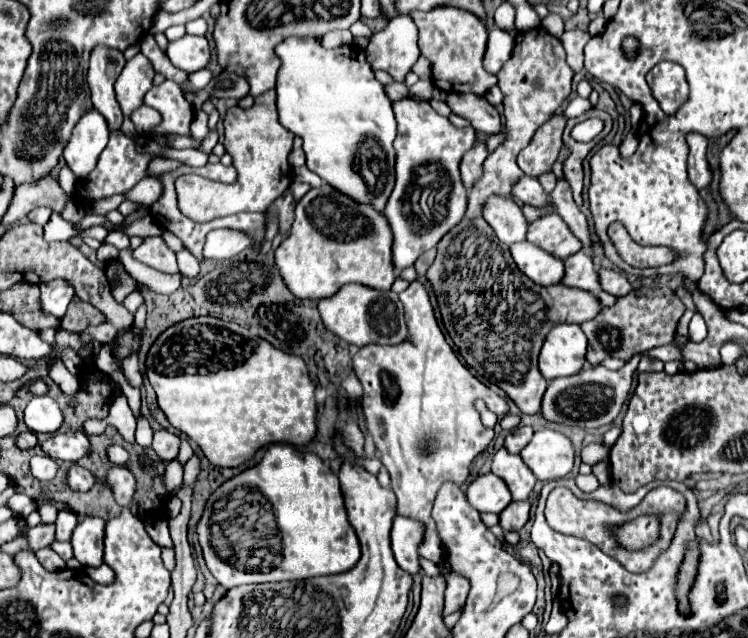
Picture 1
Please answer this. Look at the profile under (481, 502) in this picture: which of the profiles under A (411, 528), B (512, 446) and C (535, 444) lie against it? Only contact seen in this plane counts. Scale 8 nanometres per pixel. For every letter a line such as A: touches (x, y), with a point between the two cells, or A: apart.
A: apart
B: apart
C: apart

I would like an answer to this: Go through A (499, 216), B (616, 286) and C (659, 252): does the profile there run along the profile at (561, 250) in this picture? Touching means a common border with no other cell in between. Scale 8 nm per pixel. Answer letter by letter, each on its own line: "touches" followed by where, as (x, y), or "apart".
A: touches (526, 231)
B: apart
C: apart

